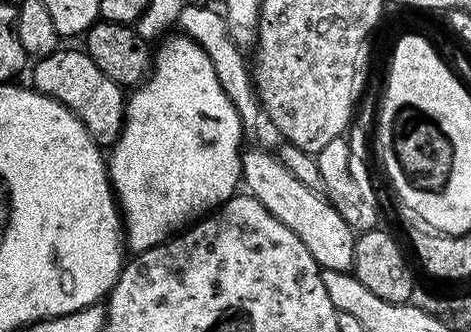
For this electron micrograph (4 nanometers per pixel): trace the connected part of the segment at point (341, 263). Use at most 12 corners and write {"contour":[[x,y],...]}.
{"contour":[[248,148],[242,182],[321,268],[351,271],[356,234],[275,153]]}

